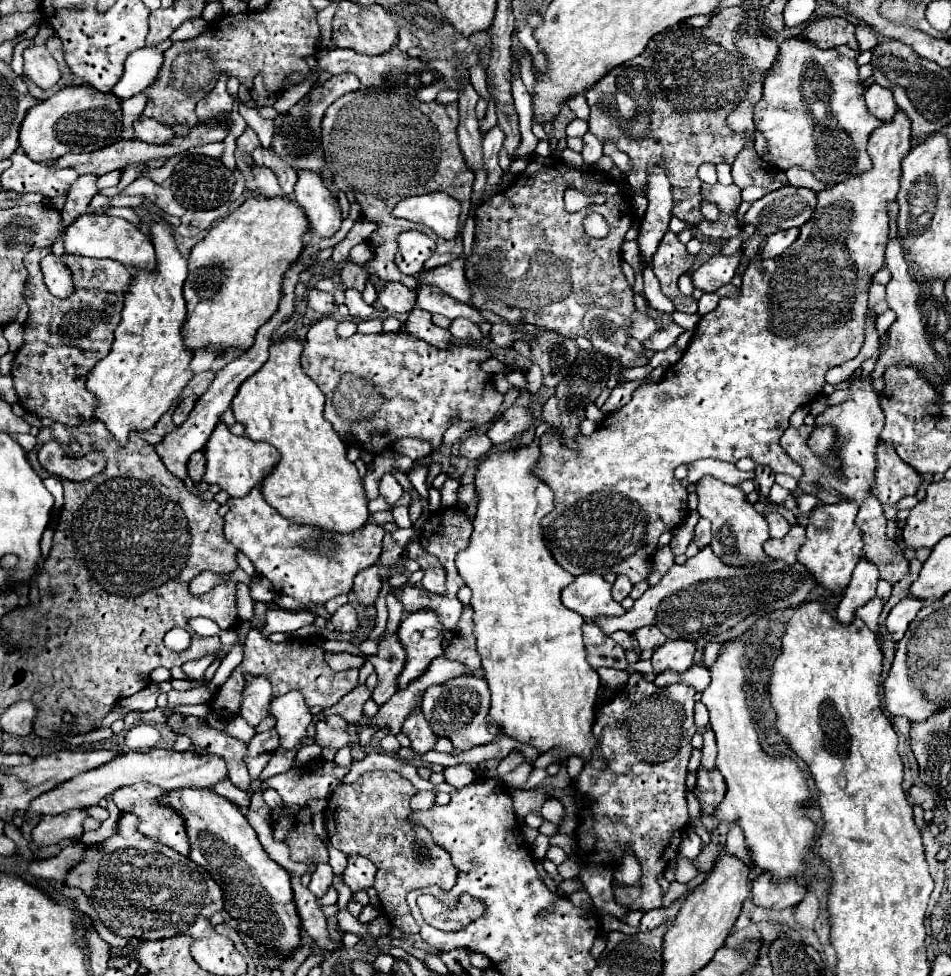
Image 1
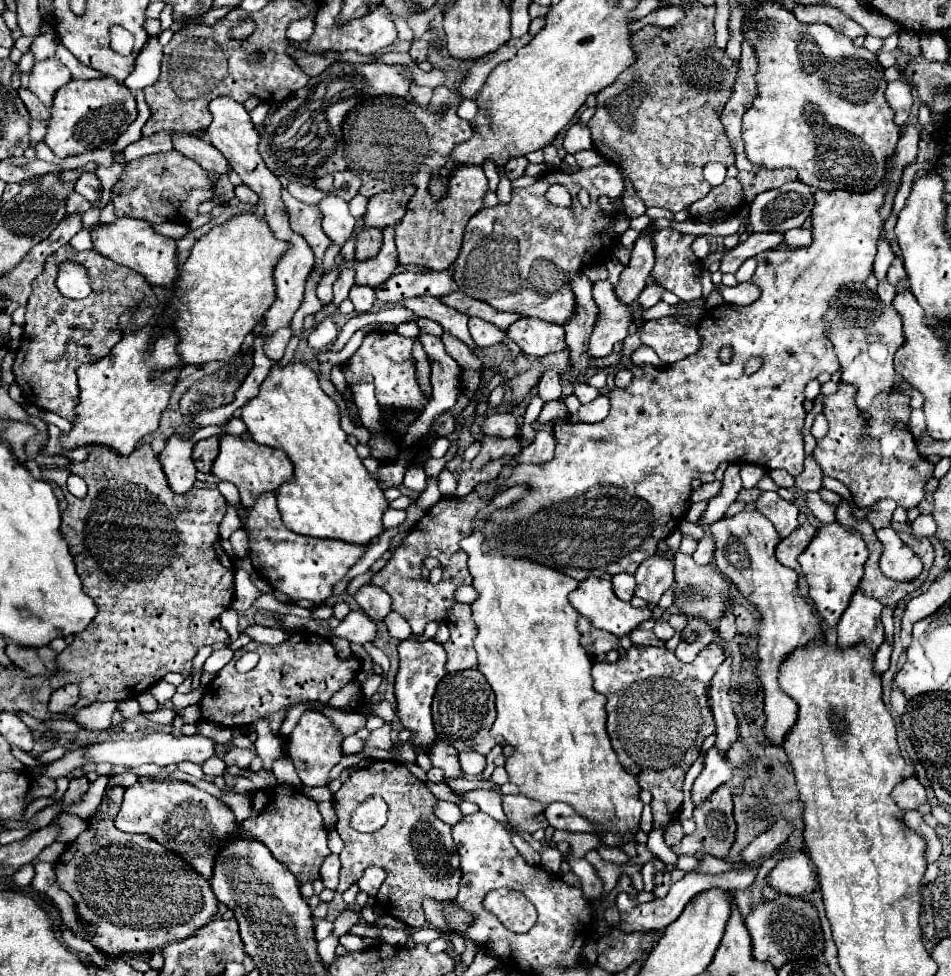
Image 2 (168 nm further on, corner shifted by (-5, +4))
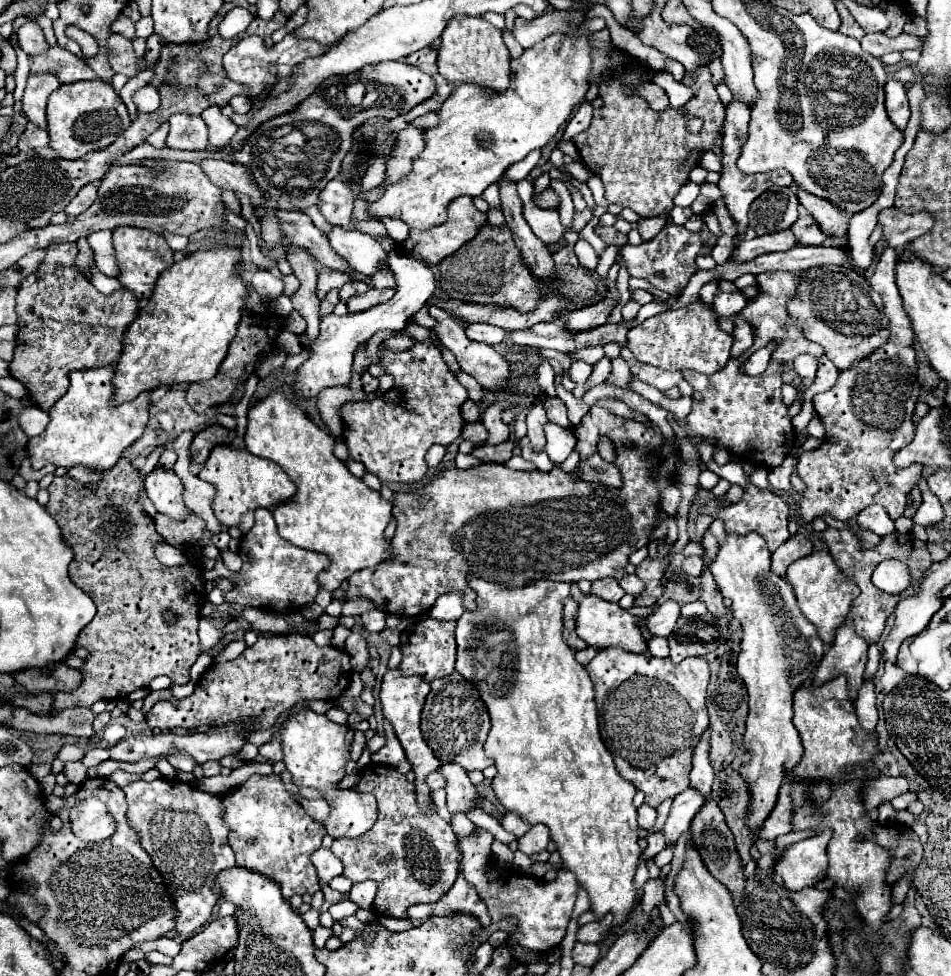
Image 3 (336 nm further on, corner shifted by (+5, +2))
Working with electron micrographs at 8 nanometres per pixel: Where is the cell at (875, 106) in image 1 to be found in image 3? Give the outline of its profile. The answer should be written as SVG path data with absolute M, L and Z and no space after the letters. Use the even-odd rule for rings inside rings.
M890 79L884 87L884 93L886 93L886 111L888 111L888 117L890 121L900 129L904 131L906 129L906 123L910 119L910 109L908 109L908 97L906 97L906 89L900 81L896 79Z

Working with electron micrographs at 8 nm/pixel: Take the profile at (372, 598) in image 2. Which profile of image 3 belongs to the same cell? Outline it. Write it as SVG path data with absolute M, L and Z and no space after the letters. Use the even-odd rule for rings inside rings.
M370 609L370 611L360 615L360 621L362 621L364 629L366 631L376 631L376 633L380 633L386 627L384 619L386 619L386 613L380 611L380 609Z

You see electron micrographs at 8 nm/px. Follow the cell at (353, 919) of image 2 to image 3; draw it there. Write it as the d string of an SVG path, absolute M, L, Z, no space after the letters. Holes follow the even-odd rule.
M344 899L344 901L336 903L336 905L330 905L328 911L330 911L330 915L332 915L334 921L340 921L340 919L344 919L348 915L354 915L358 911L358 905L352 903L350 899Z

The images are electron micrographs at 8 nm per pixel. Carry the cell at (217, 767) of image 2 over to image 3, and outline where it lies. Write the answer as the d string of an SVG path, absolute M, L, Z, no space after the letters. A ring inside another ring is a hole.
M170 753L168 757L166 757L166 761L172 765L172 767L176 767L178 771L194 771L194 767L198 765L192 757L188 757L186 753Z

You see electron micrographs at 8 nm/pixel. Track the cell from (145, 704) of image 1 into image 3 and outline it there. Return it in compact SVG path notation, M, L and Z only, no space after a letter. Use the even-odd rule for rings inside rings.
M16 709L14 719L6 725L12 725L14 729L26 729L34 733L64 733L64 735L76 735L76 737L92 737L92 721L94 721L92 709L66 709L56 715L34 715L28 709Z

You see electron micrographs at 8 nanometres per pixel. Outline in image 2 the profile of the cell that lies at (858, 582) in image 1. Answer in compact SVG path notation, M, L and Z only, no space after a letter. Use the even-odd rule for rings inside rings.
M856 591L856 595L852 597L848 609L844 611L836 627L838 647L848 649L858 643L864 643L872 649L872 653L876 653L884 641L880 613L882 613L882 605L876 603L876 599L868 599L862 591Z

